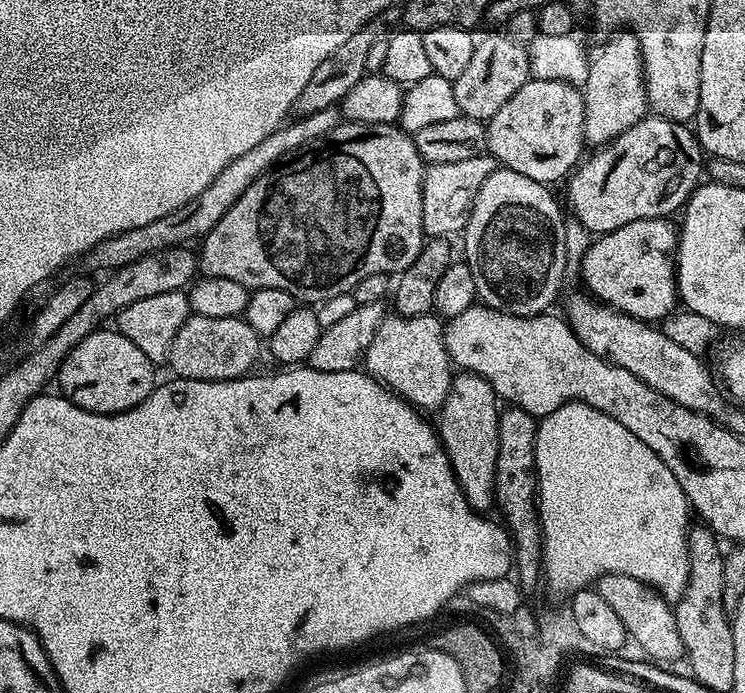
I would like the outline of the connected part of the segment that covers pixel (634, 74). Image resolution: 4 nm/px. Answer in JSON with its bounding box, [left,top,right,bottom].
[583,29,648,148]

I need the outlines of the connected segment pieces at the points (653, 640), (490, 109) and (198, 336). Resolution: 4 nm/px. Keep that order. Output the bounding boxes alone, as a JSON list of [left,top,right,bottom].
[[594,572,685,661],[452,31,530,122],[166,314,262,380]]

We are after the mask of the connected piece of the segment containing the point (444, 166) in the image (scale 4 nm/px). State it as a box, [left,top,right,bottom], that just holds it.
[422,155,497,238]

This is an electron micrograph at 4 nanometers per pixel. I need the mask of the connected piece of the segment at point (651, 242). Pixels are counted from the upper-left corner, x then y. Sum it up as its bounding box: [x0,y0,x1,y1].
[578,218,678,322]

